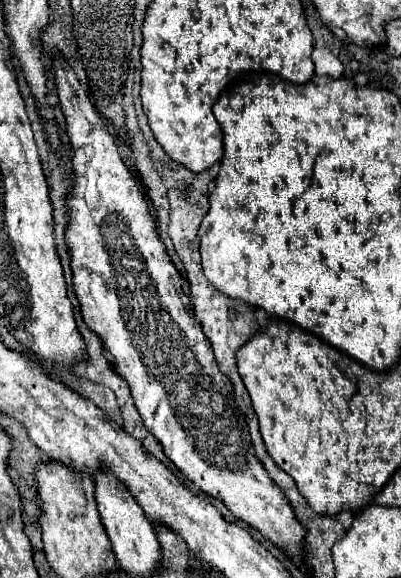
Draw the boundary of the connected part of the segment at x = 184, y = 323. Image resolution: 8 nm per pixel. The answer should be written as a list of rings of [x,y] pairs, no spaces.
[[[52,48],[50,56],[60,106],[66,118],[66,132],[72,146],[72,188],[66,196],[66,244],[72,258],[70,268],[74,274],[74,294],[80,302],[80,312],[86,326],[112,354],[114,370],[128,382],[144,426],[160,440],[164,454],[176,464],[180,474],[194,482],[194,486],[204,494],[224,502],[238,520],[244,520],[256,528],[266,540],[284,550],[288,558],[298,556],[304,560],[302,538],[306,538],[306,528],[298,522],[298,518],[294,518],[290,502],[286,502],[286,496],[278,490],[278,486],[274,486],[272,478],[266,474],[266,468],[254,454],[248,424],[234,402],[232,382],[216,364],[210,342],[202,332],[202,324],[198,322],[192,304],[182,290],[182,276],[160,240],[148,200],[138,190],[134,174],[124,164],[114,136],[106,130],[104,120],[90,102],[88,90],[78,82],[60,50]]]

